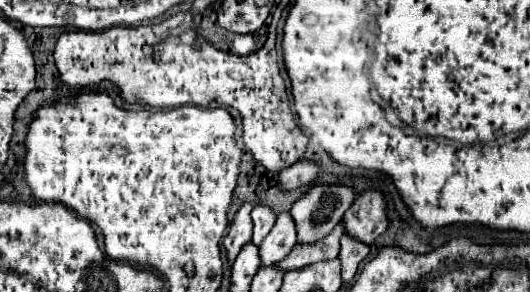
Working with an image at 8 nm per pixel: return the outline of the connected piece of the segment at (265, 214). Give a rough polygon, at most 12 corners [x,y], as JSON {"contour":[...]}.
{"contour":[[266,205],[252,209],[254,237],[260,245],[272,231],[276,213]]}

